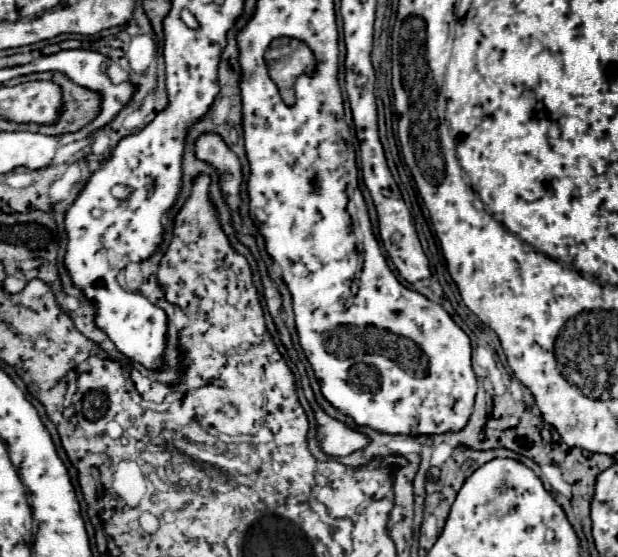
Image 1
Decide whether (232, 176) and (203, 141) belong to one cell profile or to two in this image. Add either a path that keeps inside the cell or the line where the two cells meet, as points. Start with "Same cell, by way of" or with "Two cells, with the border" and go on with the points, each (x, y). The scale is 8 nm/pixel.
Same cell, by way of (220, 156)

